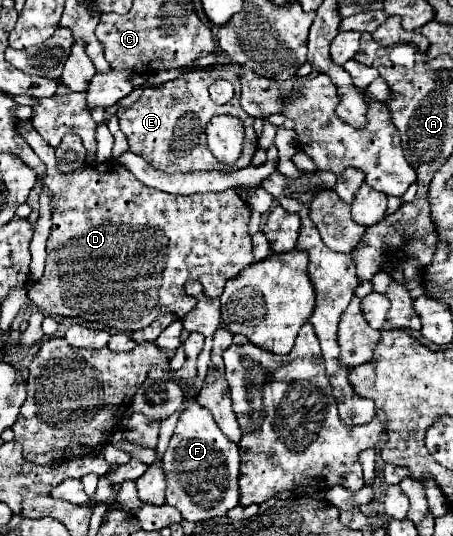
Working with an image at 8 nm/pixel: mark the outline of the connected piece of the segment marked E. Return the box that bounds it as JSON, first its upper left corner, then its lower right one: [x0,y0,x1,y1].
[119,74,257,174]

